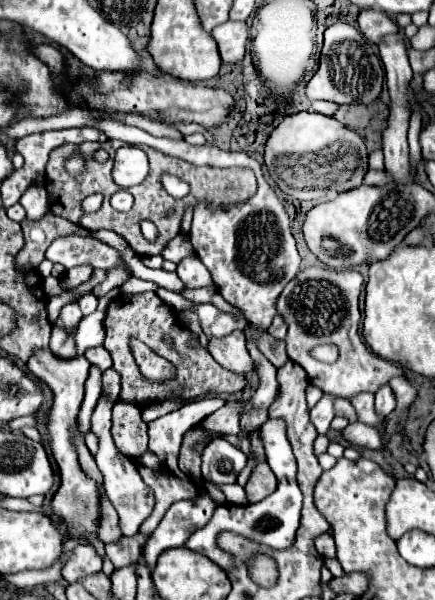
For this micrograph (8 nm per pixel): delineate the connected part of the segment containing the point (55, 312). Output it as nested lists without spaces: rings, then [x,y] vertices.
[[[93,290],[84,292],[84,293],[74,293],[72,291],[63,291],[61,294],[51,297],[47,300],[46,309],[48,312],[48,319],[49,321],[55,322],[57,318],[59,317],[60,310],[62,307],[64,307],[66,304],[77,301],[79,298],[81,298],[85,294],[93,293]]]

